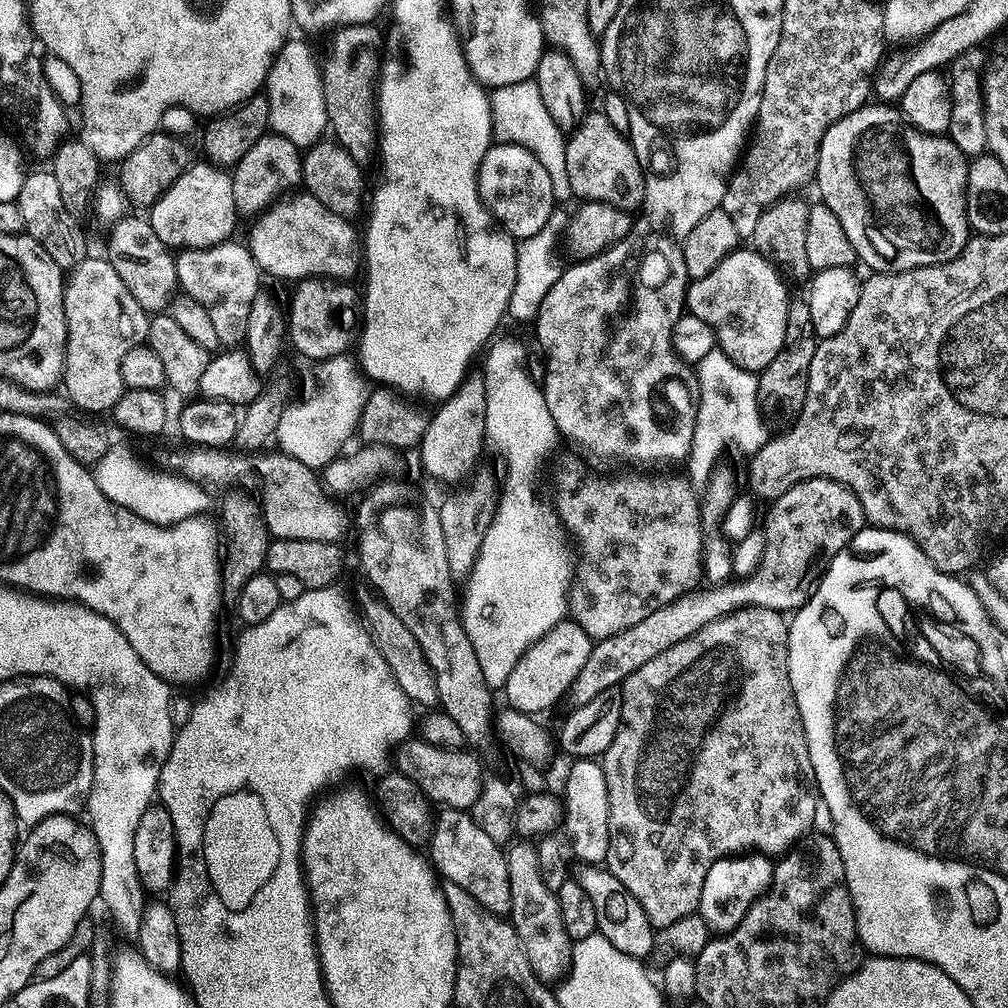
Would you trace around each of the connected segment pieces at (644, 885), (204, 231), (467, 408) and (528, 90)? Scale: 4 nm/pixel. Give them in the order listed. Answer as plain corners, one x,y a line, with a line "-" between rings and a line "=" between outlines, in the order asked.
739,608
736,612
731,612
722,618
718,618
714,622
710,622
710,626
702,626
702,630
698,630
698,634
694,634
690,638
686,638
674,646
670,646
670,650
662,650
662,654
650,658
650,662
646,662
646,666
638,666
638,670
634,670
634,674
630,674
630,678
626,678
620,688
620,697
622,698
620,725
614,734
614,742
610,742
610,746
602,757
604,773
606,774
606,794
608,795
608,833
612,836
608,843
606,867
608,871
614,874
614,878
618,878
618,882
622,882
622,886
626,886
626,890
630,890
630,894
634,894
634,898
638,898
638,902
642,906
644,913
648,915
648,920
652,923
653,929
657,930
670,926
671,923
678,922
680,919
686,918
699,909
699,899
702,898
703,883
706,880
706,874
710,870
710,866
714,862
718,862
730,856
752,853
763,854
769,858
779,858
783,856
788,849
794,847
802,837
809,835
809,833
813,831
812,823
816,820
816,804
818,808
818,789
816,787
814,766
810,762
810,750
806,742
802,718
798,710
798,702
794,698
794,690
790,686
790,670
788,669
788,626
789,621
785,619
781,613
770,610
769,608
=
193,162
188,169
158,198
158,202
150,209
150,221
153,230
158,234
169,250
183,250
185,248
213,248
215,244
222,244
233,239
232,231
236,228
238,213
234,202
234,186
231,175
225,169
218,168
207,162
=
471,369
458,390
447,397
428,421
428,426
418,446
425,470
434,478
452,478
466,473
476,462
486,445
486,388
483,371
=
535,79
514,82
510,86
491,89
490,99
492,102
493,137
499,143
517,144
530,150
530,154
534,154
534,158
538,158
538,162
542,162
542,166
546,166
546,174
550,174
550,186
554,190
556,201
571,201
573,199
572,187
570,186
570,178
566,178
566,133
556,125
554,118
550,118
550,110
546,110
546,106
542,103
542,94
538,91

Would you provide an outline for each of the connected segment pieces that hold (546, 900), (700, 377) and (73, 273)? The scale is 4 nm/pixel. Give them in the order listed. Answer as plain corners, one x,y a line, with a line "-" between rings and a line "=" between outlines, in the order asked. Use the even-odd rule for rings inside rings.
532,842
513,843
507,849
506,870
510,874
510,928
518,934
526,958
534,974
545,984
552,986
565,979
572,967
572,945
574,943
562,926
562,910
555,892
542,882
542,870
538,870
538,850
=
707,356
695,365
696,373
695,391
698,393
696,402
696,425
694,426
694,438
692,439
692,450
686,457
686,474
692,481
693,488
702,490
708,485
708,479
713,469
719,463
719,456
726,445
733,442
746,456
756,453
770,438
770,430
760,413
757,402
757,382
759,375
739,368
728,356
=
85,258
82,263
77,264
67,273
64,281
64,309
68,337
64,351
62,388
68,391
69,398
81,408
77,408
81,413
104,412
108,414
118,402
118,398
126,391
122,382
122,358
126,350
134,350
134,346
147,341
150,316
127,290
125,283
122,282
107,258
92,259

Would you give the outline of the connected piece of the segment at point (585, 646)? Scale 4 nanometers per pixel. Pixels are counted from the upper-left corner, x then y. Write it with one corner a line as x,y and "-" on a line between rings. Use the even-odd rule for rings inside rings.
565,618
554,625
538,642
534,642
518,658
518,666
510,670
510,678
502,689
503,695
508,695
507,702
513,709
529,714
540,714
547,708
552,708
556,703
563,701
568,695
568,687
578,678
578,670
586,658
590,658
593,646
592,637
582,630
582,626
571,618

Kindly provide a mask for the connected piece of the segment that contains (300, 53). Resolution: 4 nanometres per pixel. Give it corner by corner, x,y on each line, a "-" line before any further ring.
289,38
280,47
270,66
262,92
268,97
270,106
269,129
275,135
294,142
296,148
301,150
311,148
313,144
322,140
325,135
323,132
329,131
322,68
318,58
316,62
316,56
306,41

